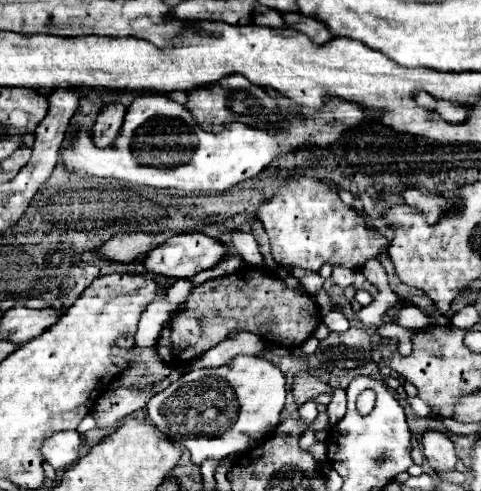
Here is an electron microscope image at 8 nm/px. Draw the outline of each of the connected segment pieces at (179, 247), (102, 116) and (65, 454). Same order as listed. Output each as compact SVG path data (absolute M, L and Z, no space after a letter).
M178 234L168 238L162 246L150 250L144 260L144 272L148 274L160 274L166 278L192 278L194 274L212 268L216 262L220 262L226 256L226 246L214 238L208 238L204 234Z
M108 104L102 108L94 124L94 142L98 148L108 148L114 144L124 122L124 116L126 108L122 104Z
M76 430L52 434L52 438L44 442L42 456L56 470L62 470L68 468L74 460L78 460L78 446L80 446L80 434Z

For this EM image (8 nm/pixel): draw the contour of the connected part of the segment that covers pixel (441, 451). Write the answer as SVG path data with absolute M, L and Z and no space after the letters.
M426 430L422 434L422 446L424 446L424 456L430 462L432 470L442 472L442 470L454 470L458 456L454 452L454 444L444 432L436 430Z

